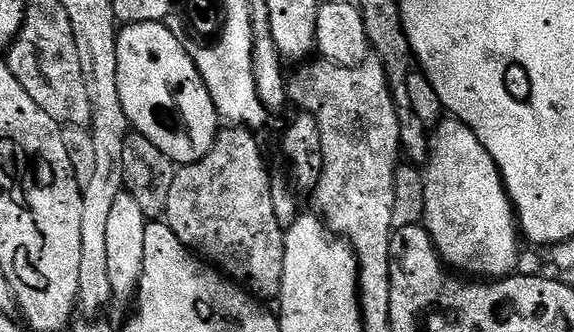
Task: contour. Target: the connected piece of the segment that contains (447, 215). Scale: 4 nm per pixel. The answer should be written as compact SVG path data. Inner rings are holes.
M454 117L444 118L430 136L430 154L427 156L423 171L423 219L422 226L427 228L435 252L452 272L463 277L474 277L479 281L498 281L506 279L516 270L519 263L519 243L521 228L517 222L511 199L503 186L493 157L477 141L471 131Z

